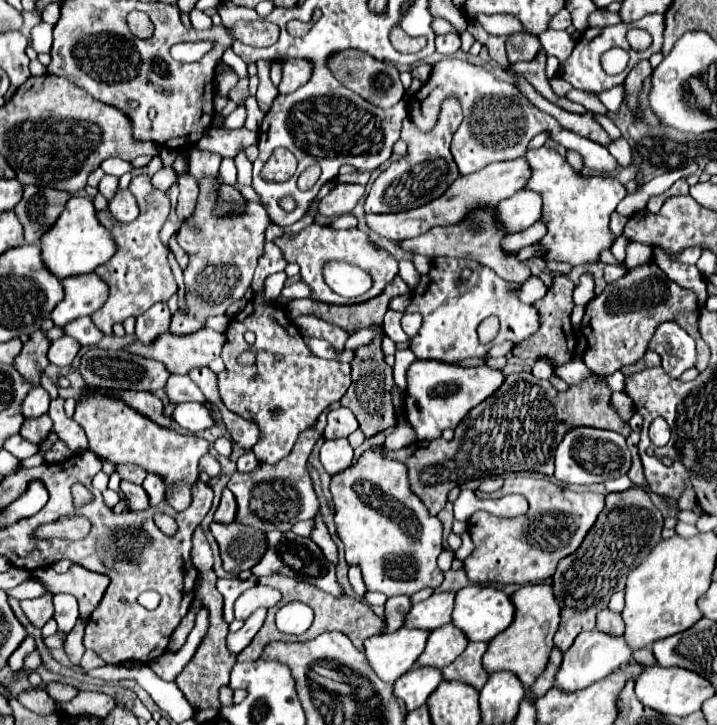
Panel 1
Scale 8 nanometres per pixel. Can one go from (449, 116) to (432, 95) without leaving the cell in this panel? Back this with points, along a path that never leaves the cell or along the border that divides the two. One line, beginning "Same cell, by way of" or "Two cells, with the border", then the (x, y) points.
Two cells, with the border (434, 128), (435, 123), (438, 121), (439, 107), (441, 107), (443, 99), (446, 99), (448, 96), (457, 96), (462, 105), (463, 120), (453, 136)

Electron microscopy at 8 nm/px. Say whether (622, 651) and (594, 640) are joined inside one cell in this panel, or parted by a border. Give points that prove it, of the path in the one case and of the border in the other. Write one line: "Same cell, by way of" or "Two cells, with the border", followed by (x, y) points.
Same cell, by way of (608, 646)

